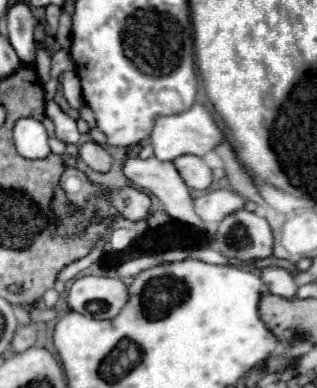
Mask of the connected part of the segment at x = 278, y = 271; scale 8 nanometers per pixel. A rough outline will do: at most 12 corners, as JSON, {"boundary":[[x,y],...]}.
{"boundary":[[265,267],[261,279],[271,295],[293,299],[297,283],[281,267]]}

